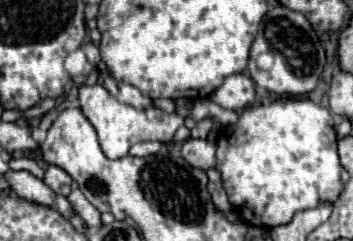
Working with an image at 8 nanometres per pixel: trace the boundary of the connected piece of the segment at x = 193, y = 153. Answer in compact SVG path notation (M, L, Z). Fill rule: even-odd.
M185 140L183 142L183 148L181 148L181 156L193 164L195 168L201 168L201 170L207 170L207 168L213 168L215 166L215 152L217 152L217 144L213 140Z

